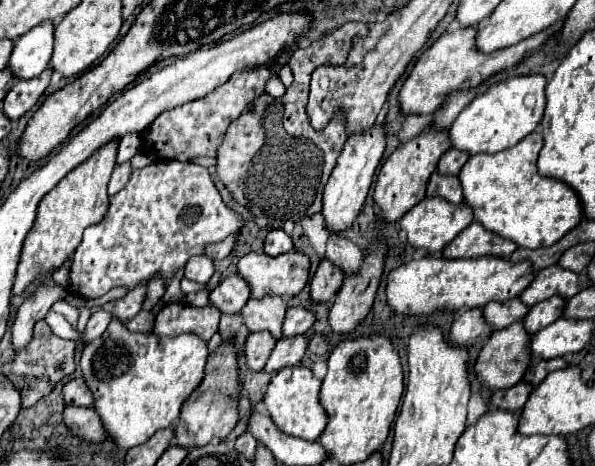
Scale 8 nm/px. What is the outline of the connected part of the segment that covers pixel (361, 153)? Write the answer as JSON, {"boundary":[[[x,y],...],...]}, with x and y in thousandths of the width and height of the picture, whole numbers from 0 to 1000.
{"boundary":[[[627,270],[624,279],[603,288],[603,292],[590,292],[583,296],[576,326],[570,335],[570,348],[563,356],[563,365],[556,369],[556,382],[546,399],[543,412],[543,468],[550,481],[550,494],[556,502],[573,502],[576,494],[590,489],[597,468],[607,455],[607,442],[620,416],[624,391],[627,391],[627,373],[630,361],[644,335],[647,322],[647,292],[644,292],[644,270]]]}

